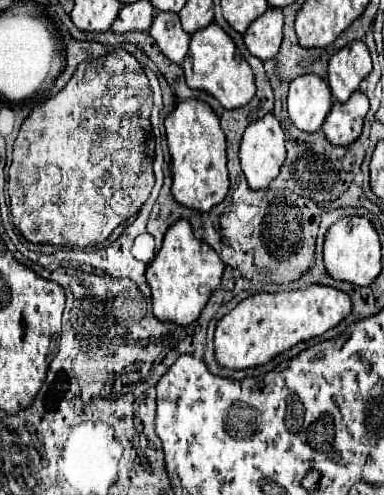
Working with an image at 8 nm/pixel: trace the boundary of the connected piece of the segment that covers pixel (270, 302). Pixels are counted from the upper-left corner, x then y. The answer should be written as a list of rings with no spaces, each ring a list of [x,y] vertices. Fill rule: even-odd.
[[[312,284],[302,290],[254,294],[218,320],[214,332],[214,358],[220,366],[232,370],[262,366],[298,342],[316,338],[338,326],[350,310],[350,296],[330,286]]]

